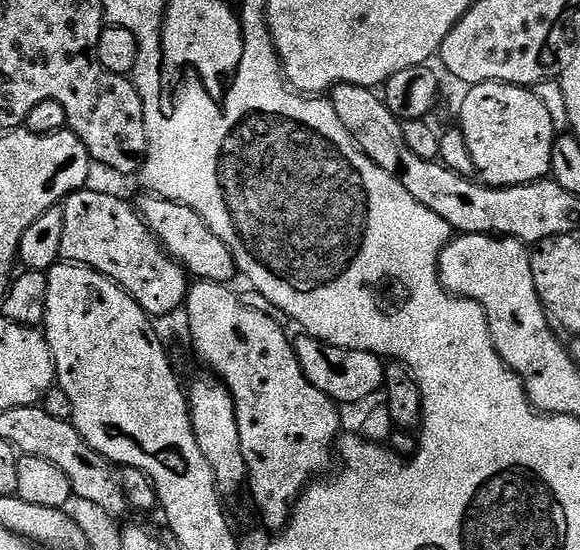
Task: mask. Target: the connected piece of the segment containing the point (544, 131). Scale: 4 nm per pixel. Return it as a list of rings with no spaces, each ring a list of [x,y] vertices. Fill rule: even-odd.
[[[476,84],[466,89],[467,97],[459,108],[458,127],[465,134],[465,143],[469,145],[469,154],[473,154],[473,166],[478,179],[492,188],[512,188],[518,184],[534,184],[551,176],[551,159],[556,130],[553,118],[545,110],[541,98],[535,96],[530,87],[517,84]]]

